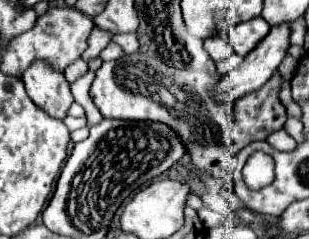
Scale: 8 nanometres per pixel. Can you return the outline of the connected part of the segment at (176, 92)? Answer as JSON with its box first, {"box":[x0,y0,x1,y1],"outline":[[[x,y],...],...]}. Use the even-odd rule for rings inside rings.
{"box":[91,53,287,179],"outline":[[[143,53],[123,55],[117,61],[103,63],[91,85],[91,99],[107,119],[129,119],[129,121],[155,121],[171,127],[185,151],[191,157],[191,167],[207,173],[209,177],[221,179],[235,167],[237,153],[253,143],[265,141],[273,131],[283,129],[287,121],[285,107],[279,101],[281,73],[275,71],[271,79],[257,91],[243,95],[233,105],[223,105],[215,99],[213,87],[221,81],[221,75],[207,71],[173,69],[159,59],[151,59]],[[167,73],[167,83],[163,75]]]}

